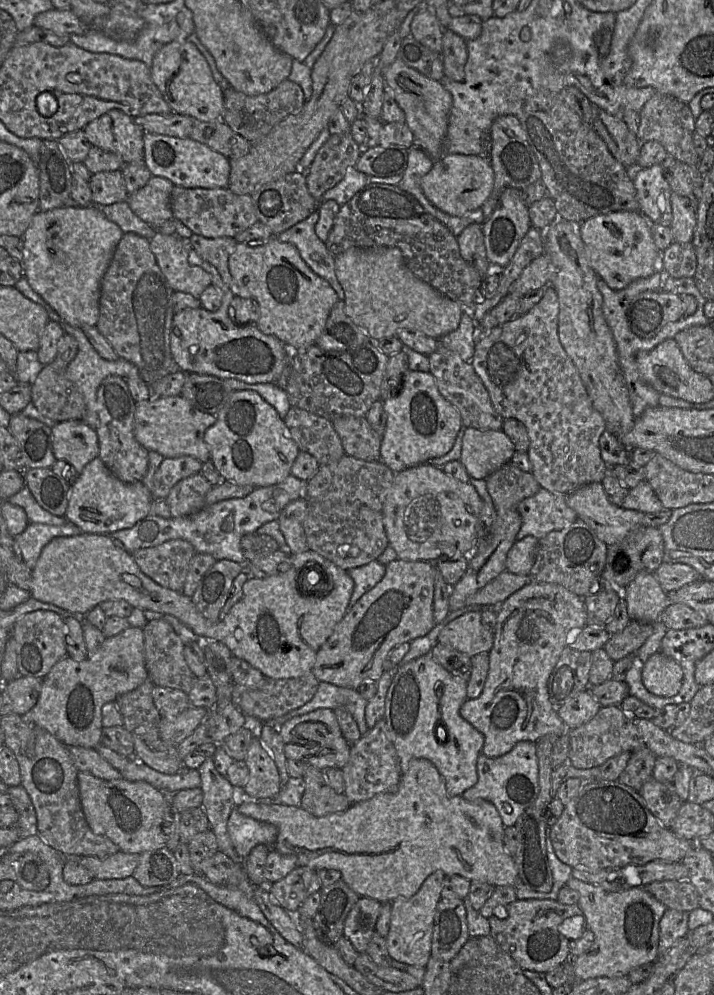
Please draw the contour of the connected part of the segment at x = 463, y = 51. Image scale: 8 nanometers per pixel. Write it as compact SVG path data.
M449 29L443 31L441 55L444 76L456 82L463 82L465 79L465 65L468 58L466 41Z

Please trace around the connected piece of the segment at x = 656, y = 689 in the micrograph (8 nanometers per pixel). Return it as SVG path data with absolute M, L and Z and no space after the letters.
M657 652L644 662L641 679L651 694L668 698L680 691L683 669L673 658Z

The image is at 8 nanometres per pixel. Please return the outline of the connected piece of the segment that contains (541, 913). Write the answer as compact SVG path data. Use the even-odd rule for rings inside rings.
M517 899L506 906L507 916L503 919L491 916L488 918L493 939L524 970L546 973L562 965L569 957L570 941L579 939L587 929L585 916L577 905L561 904L551 899Z

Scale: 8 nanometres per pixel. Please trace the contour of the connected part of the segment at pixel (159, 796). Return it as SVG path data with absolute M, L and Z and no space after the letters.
M81 771L77 780L81 807L93 833L109 838L124 853L141 855L166 846L164 812L170 798L164 792L144 781L103 780Z

